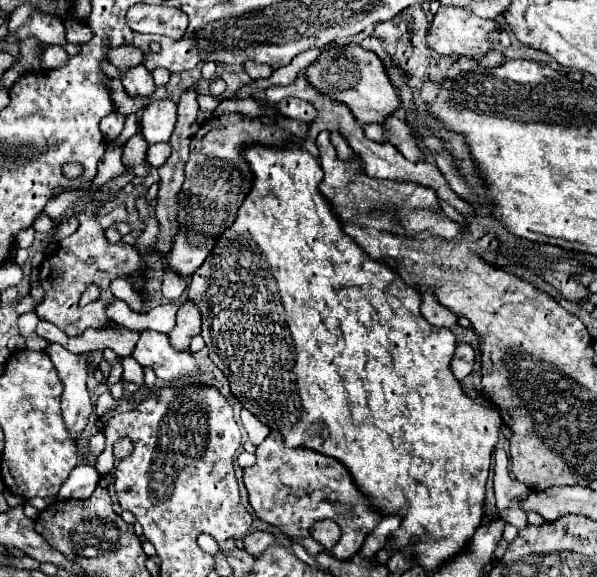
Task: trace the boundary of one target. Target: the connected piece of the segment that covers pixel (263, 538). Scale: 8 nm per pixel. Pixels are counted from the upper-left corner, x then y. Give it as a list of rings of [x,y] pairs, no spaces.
[[[256,530],[256,532],[244,536],[244,548],[246,548],[246,552],[250,552],[252,556],[258,556],[258,554],[262,554],[274,540],[276,540],[274,534]]]

